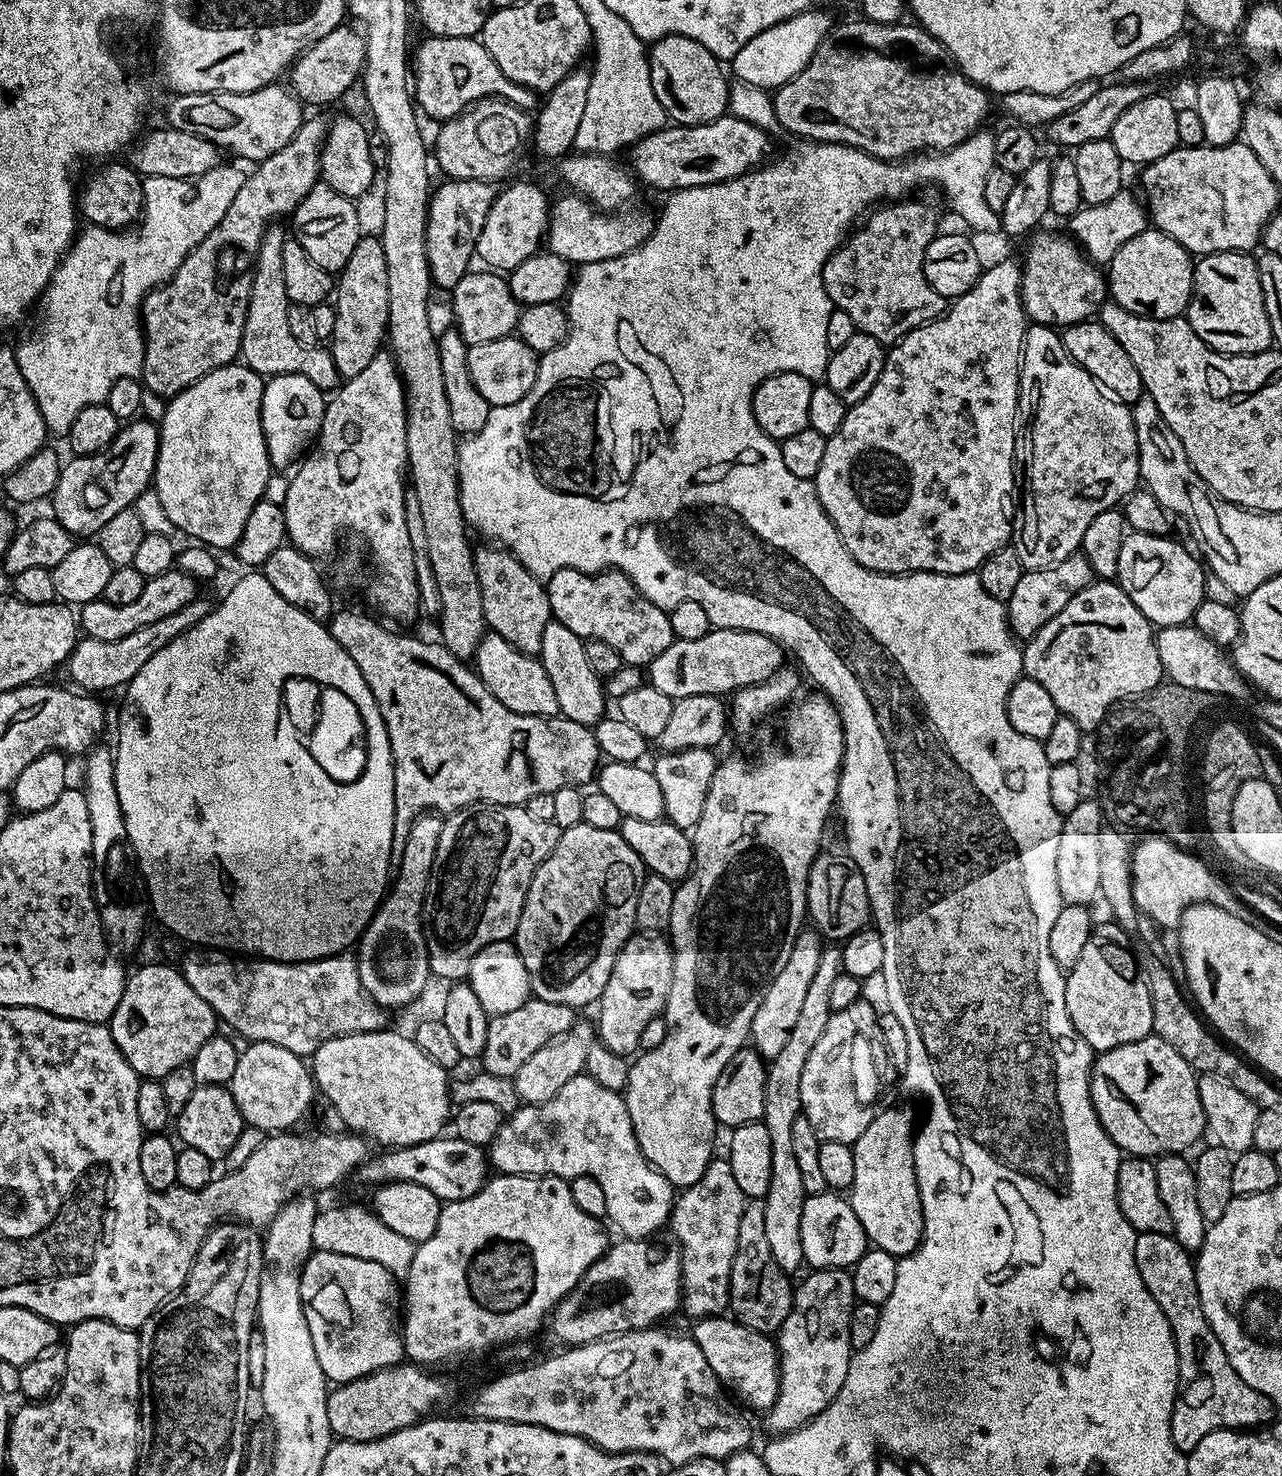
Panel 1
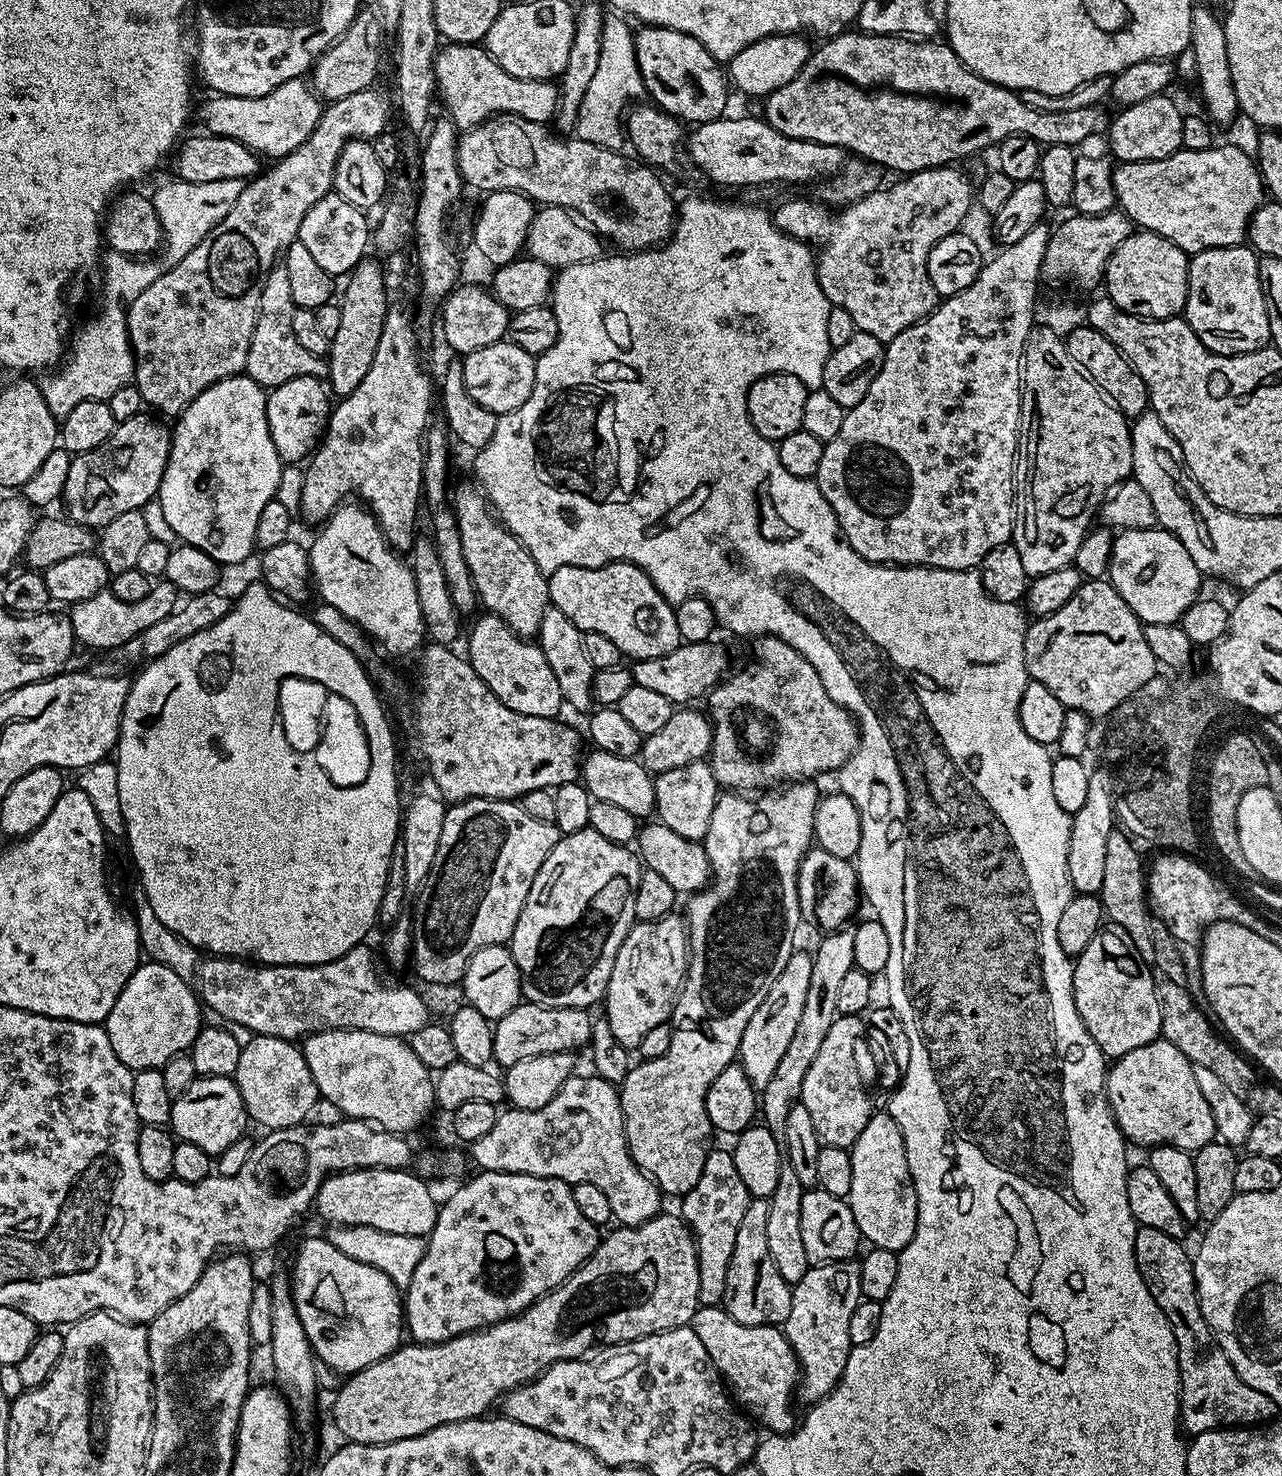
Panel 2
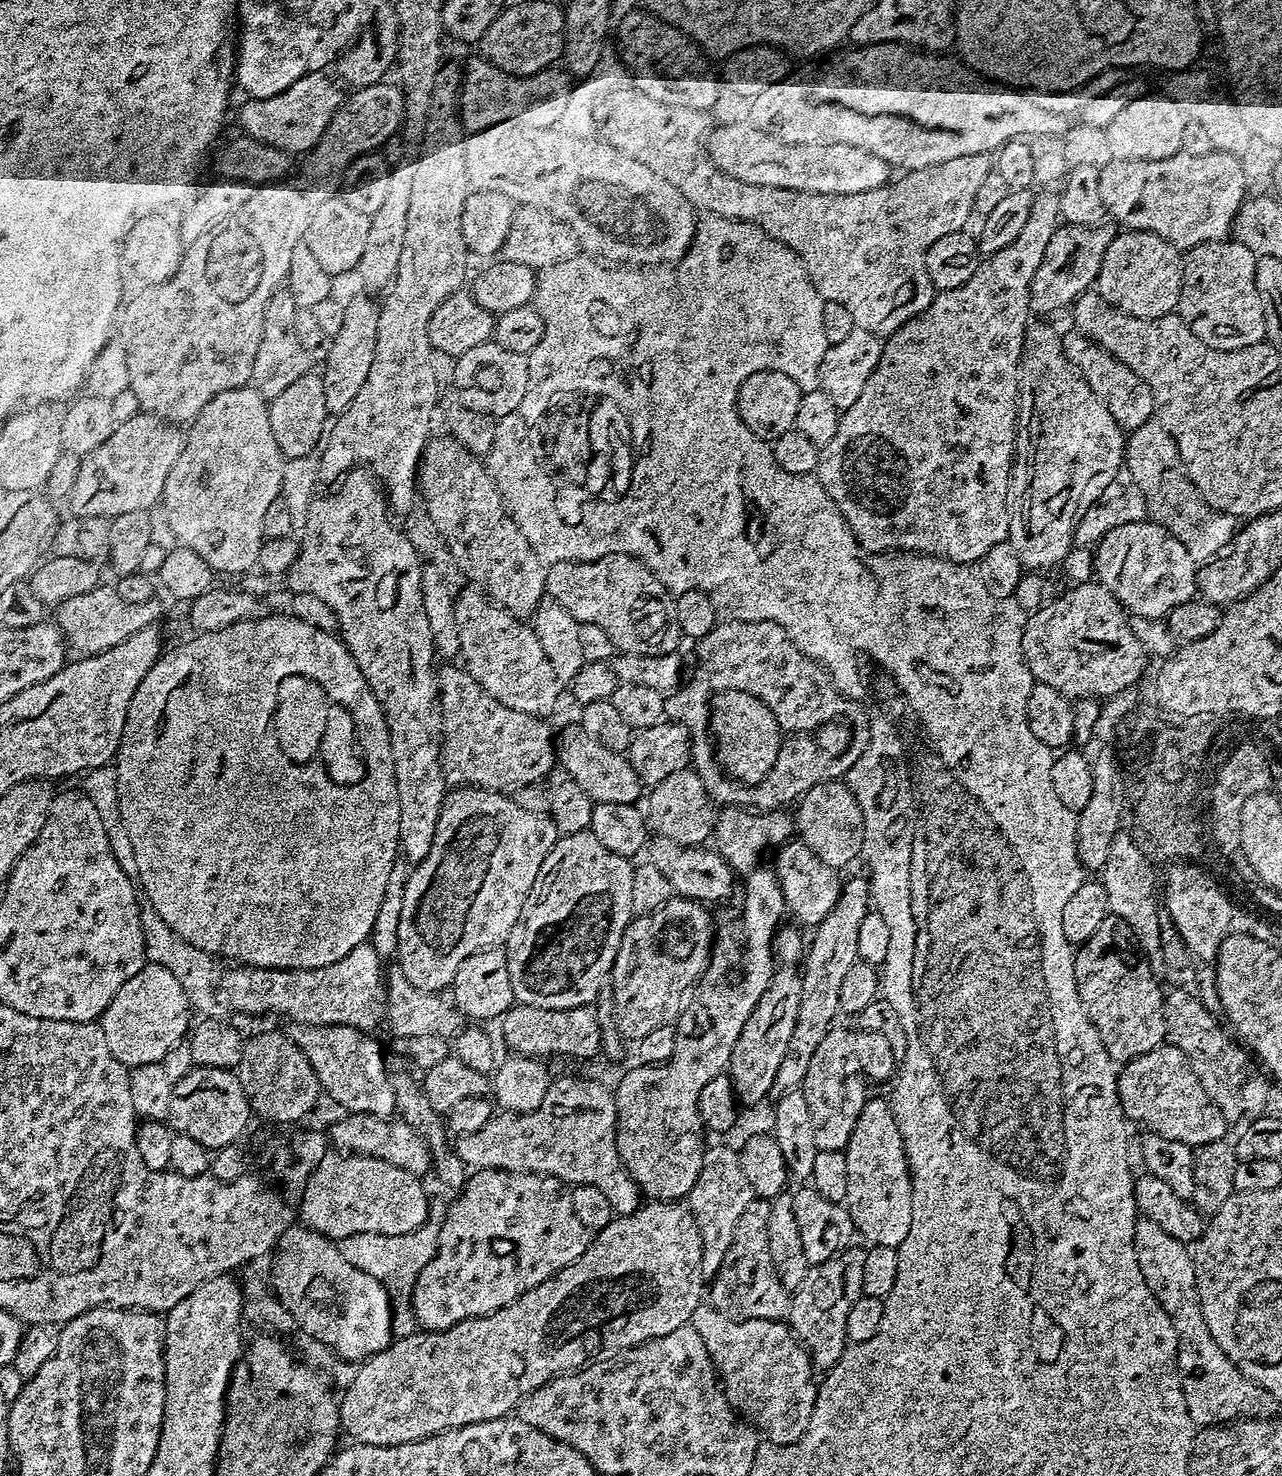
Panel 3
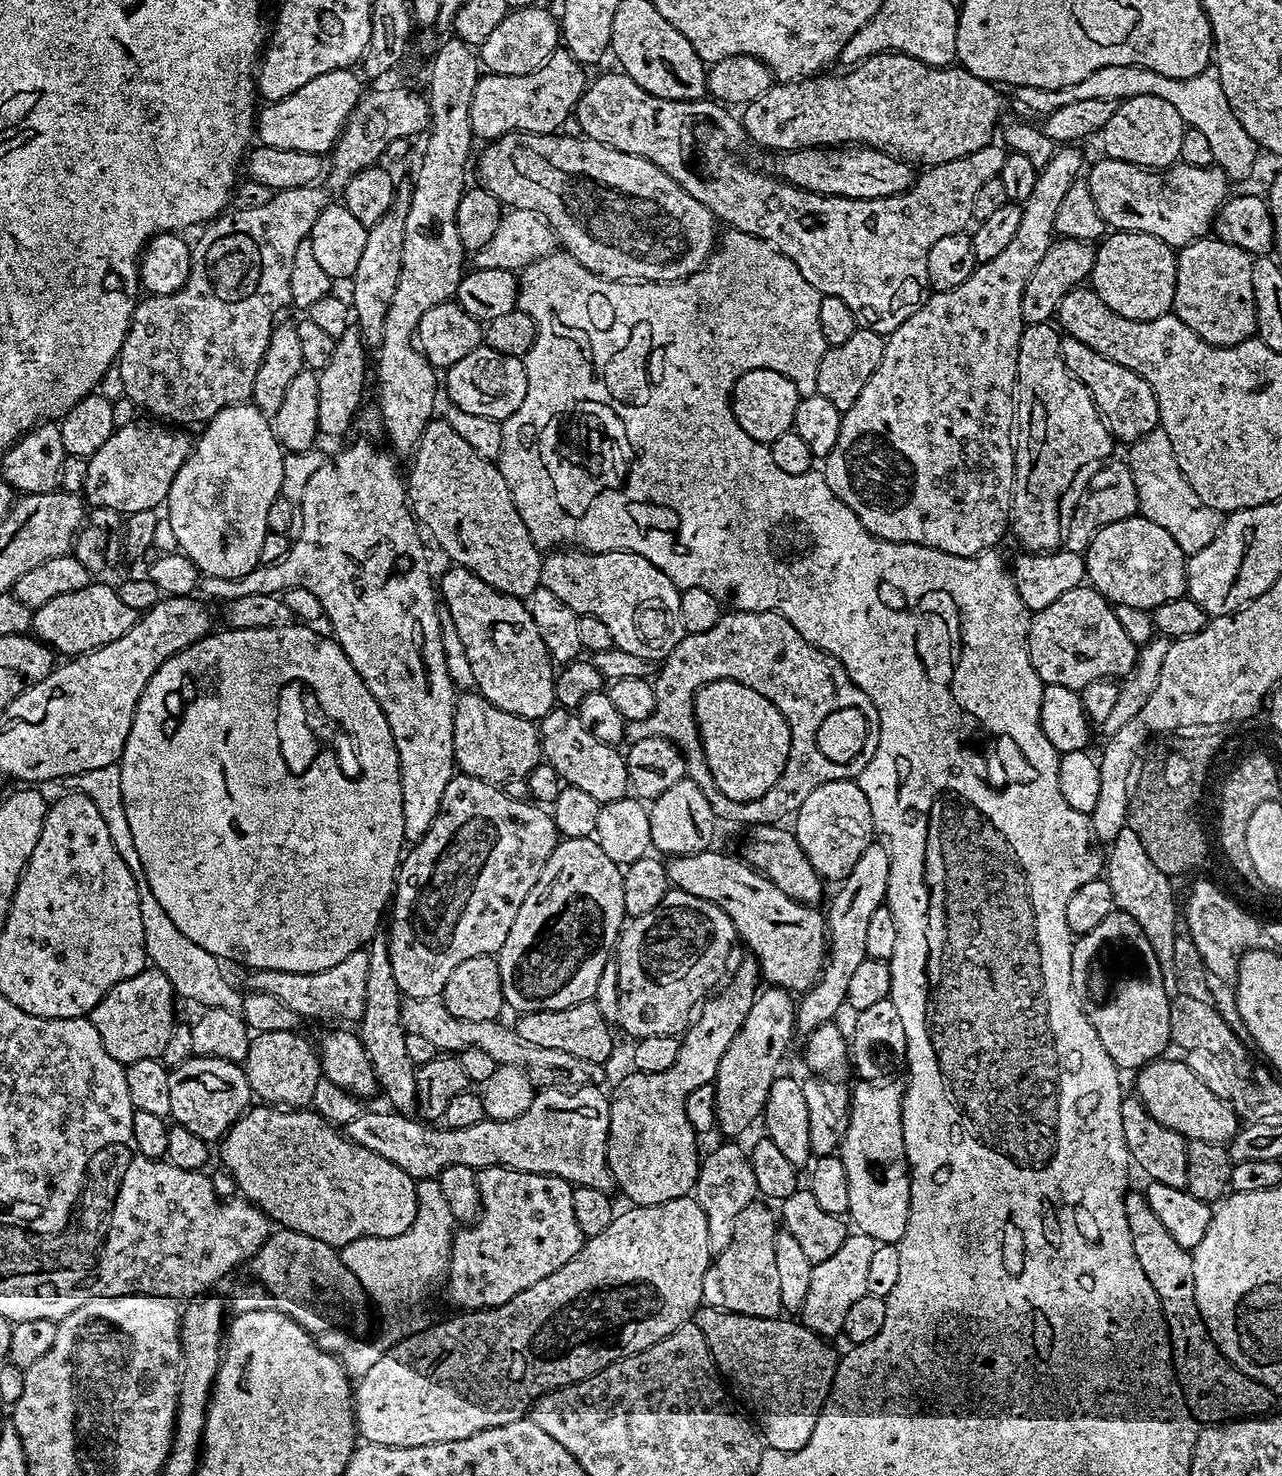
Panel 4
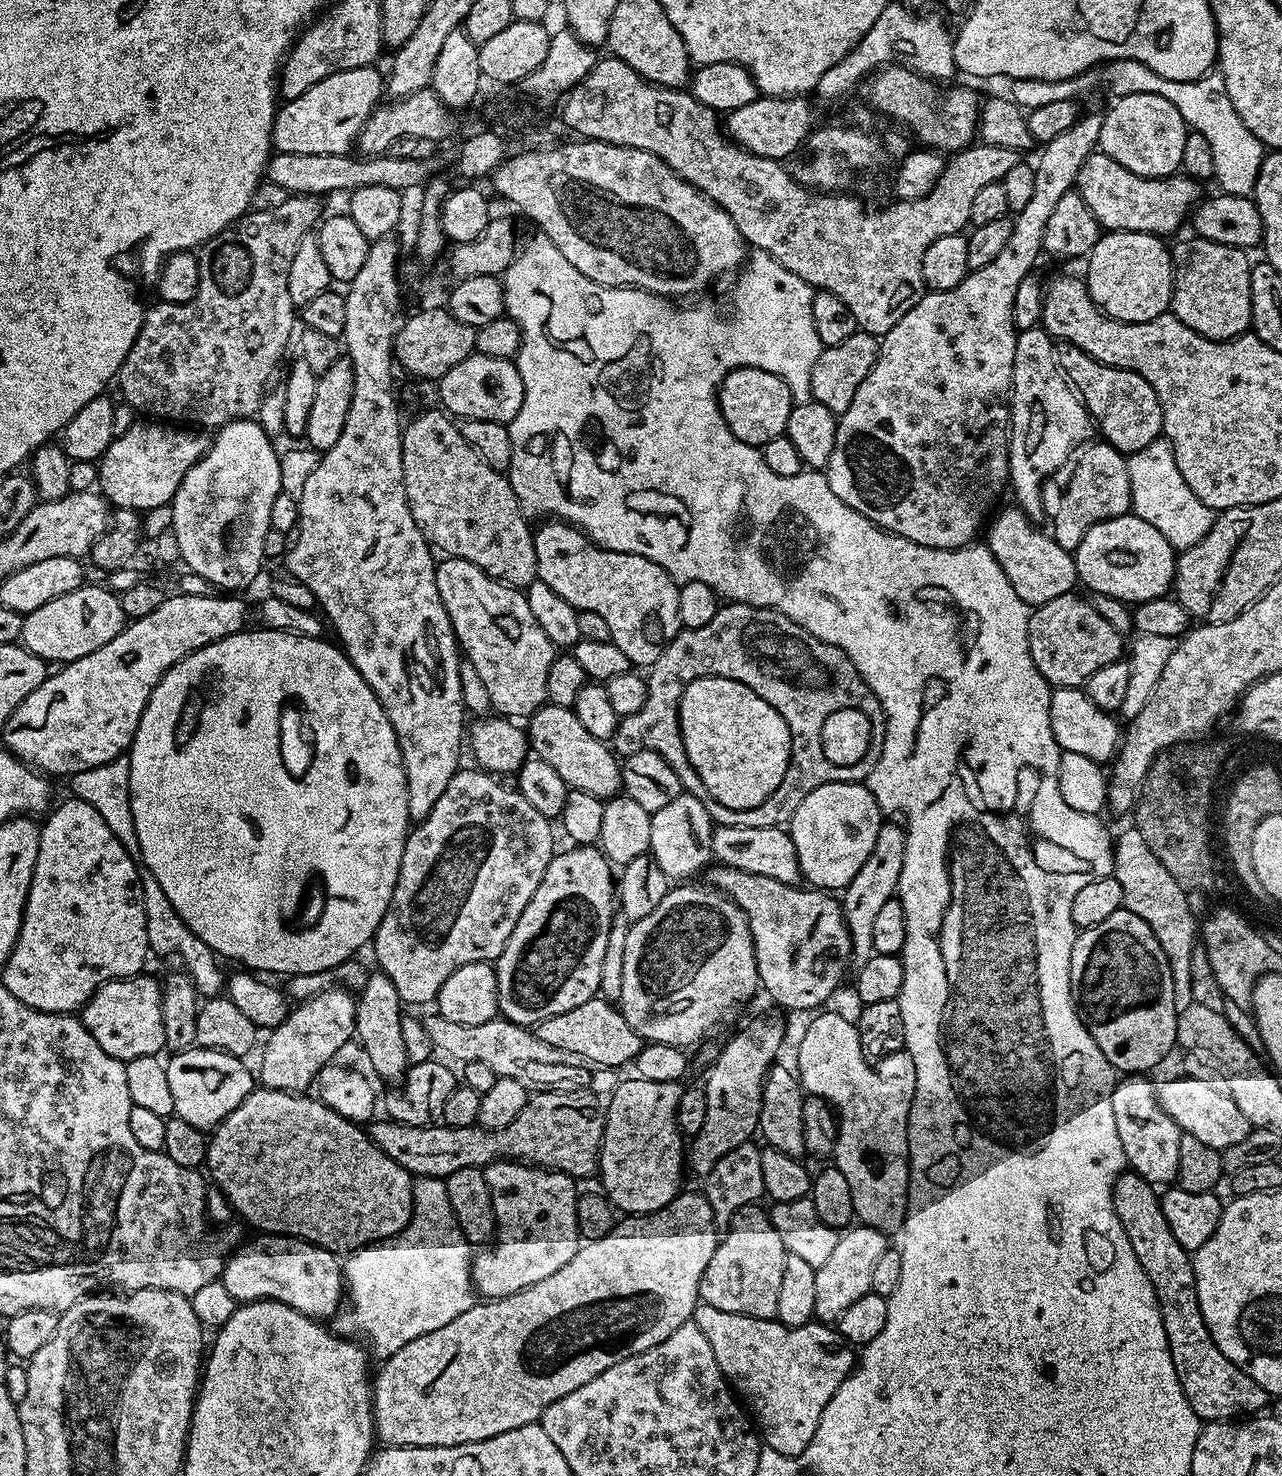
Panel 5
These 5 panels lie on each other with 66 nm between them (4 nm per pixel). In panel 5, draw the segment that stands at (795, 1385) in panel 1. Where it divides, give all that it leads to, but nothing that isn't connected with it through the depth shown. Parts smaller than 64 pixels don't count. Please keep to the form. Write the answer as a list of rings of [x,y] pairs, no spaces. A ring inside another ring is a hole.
[[[852,1226],[841,1235],[838,1246],[834,1246],[829,1260],[822,1262],[822,1266],[816,1270],[814,1310],[817,1321],[835,1322],[839,1320],[840,1315],[852,1303],[858,1302],[858,1298],[872,1291],[870,1277],[874,1270],[874,1262],[882,1258],[882,1254],[889,1246],[889,1237],[877,1228]]]

